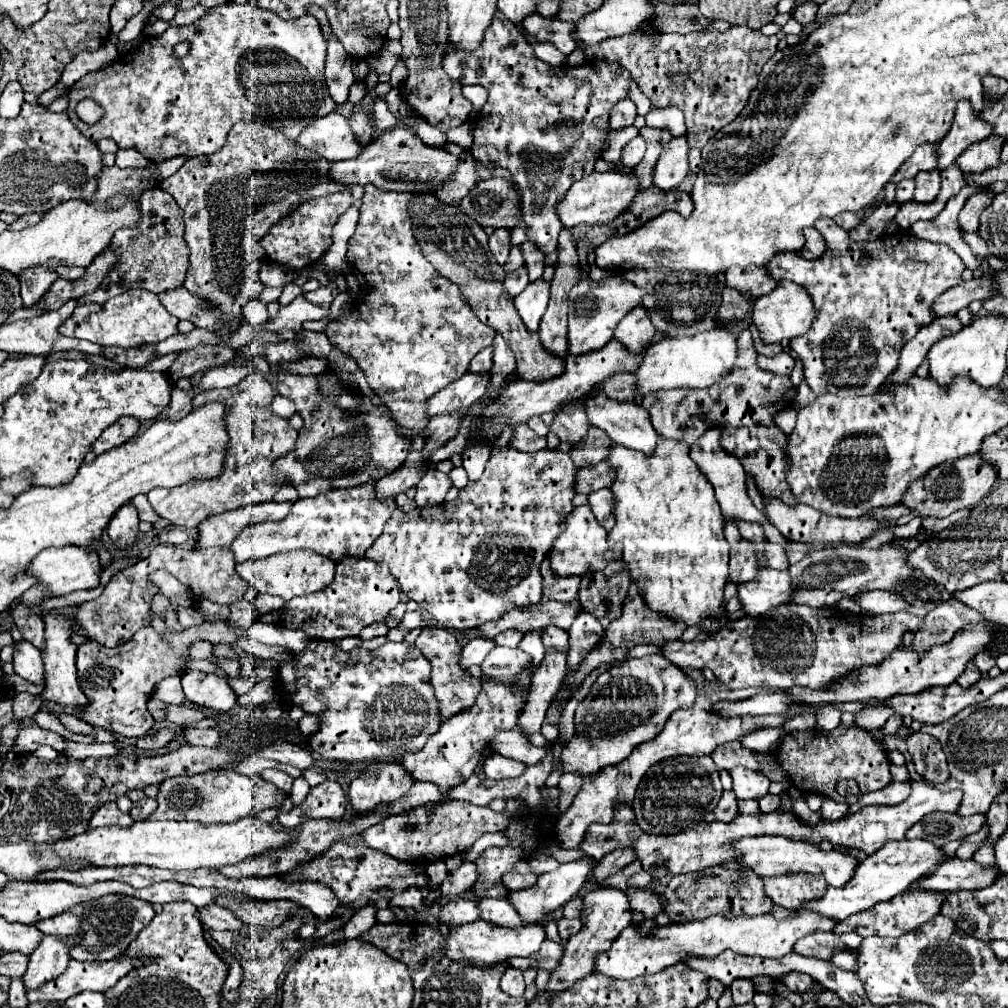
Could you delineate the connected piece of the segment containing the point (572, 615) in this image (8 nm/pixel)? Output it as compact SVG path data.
M542 597L538 605L514 607L506 611L500 619L484 623L482 627L476 627L476 631L482 639L492 639L506 629L518 629L526 633L528 629L544 629L548 625L556 625L568 631L574 619L576 619L576 601L560 603L560 601L550 601Z

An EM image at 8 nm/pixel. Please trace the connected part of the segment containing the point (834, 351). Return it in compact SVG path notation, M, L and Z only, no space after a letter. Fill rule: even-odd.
M834 219L816 221L816 229L824 235L828 249L816 261L806 261L796 253L784 251L778 253L768 265L768 273L778 279L790 279L806 287L814 301L816 319L808 333L802 337L794 337L790 341L792 351L802 359L804 365L804 381L812 387L814 395L824 395L844 387L872 387L878 389L884 383L884 377L892 373L898 365L898 353L906 341L910 341L924 325L936 319L932 305L934 301L948 291L950 287L962 281L962 271L966 265L962 259L946 245L936 245L918 237L910 237L910 233L894 233L896 237L880 237L876 241L856 243L848 237L848 233L834 223ZM868 251L870 263L866 267L858 265L860 255Z

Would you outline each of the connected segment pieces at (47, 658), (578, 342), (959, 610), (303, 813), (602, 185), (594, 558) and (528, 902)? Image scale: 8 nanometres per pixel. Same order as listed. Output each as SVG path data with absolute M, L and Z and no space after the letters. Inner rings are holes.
M44 613L44 623L46 623L46 651L42 653L44 659L44 669L46 669L46 687L42 693L42 699L46 701L54 701L54 703L62 703L74 709L84 709L90 705L88 697L82 693L80 685L78 685L78 677L76 677L76 645L70 641L70 633L72 633L72 625L74 621L70 621L70 617L66 615L54 615L54 613Z
M608 277L602 281L592 279L580 279L568 299L568 345L572 355L592 353L602 349L612 337L614 329L618 327L620 319L632 311L632 307L642 303L642 297L646 295L644 289L636 287L632 281L626 281L622 277Z
M948 599L944 603L938 603L922 623L920 631L904 633L900 649L910 649L916 653L926 653L928 649L948 643L954 633L964 629L970 623L982 621L982 617L974 611L962 605L956 599Z
M324 781L310 789L302 805L296 805L290 813L280 813L278 821L284 827L298 827L308 819L340 819L346 813L346 795L336 781Z
M608 171L608 173L590 173L588 177L576 181L568 193L556 203L556 213L562 221L564 227L576 227L580 223L586 225L594 225L594 223L608 223L616 217L616 213L620 213L624 207L630 205L632 197L638 193L638 181L634 179L634 175L620 175L616 171Z
M588 505L576 507L566 517L566 525L568 525L566 531L552 543L552 549L550 549L550 567L552 567L552 571L558 573L560 577L584 577L588 573L605 569L608 561L602 557L604 553L600 553L600 547L606 543L606 529L596 521L590 507Z
M580 859L580 861L572 861L572 863L562 863L556 871L550 873L542 873L538 875L538 883L530 889L522 889L522 891L512 891L508 895L508 901L512 903L512 907L516 909L516 913L522 917L524 923L538 923L540 919L544 919L546 915L552 915L554 911L562 909L564 903L568 903L572 897L576 897L576 893L580 891L580 887L586 883L586 877L590 875L590 859Z

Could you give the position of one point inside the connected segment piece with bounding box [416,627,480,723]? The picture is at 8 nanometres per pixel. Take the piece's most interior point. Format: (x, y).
(455, 689)

